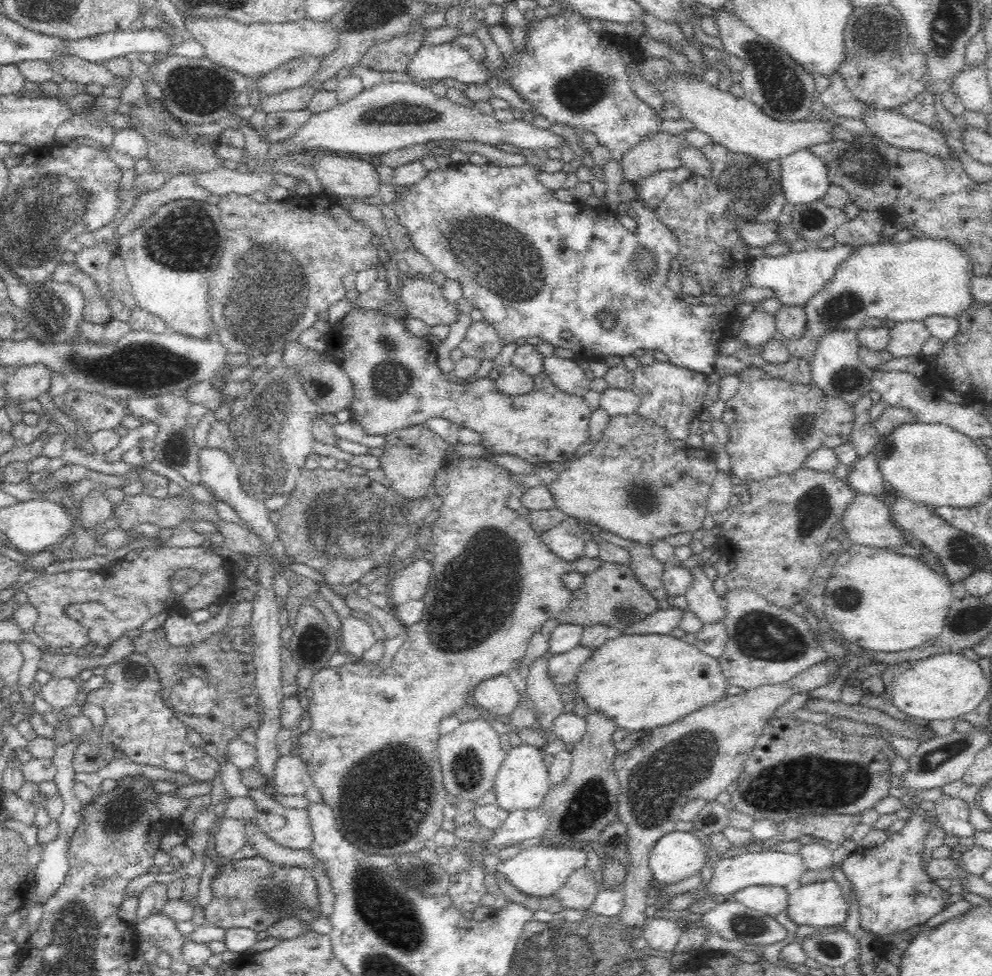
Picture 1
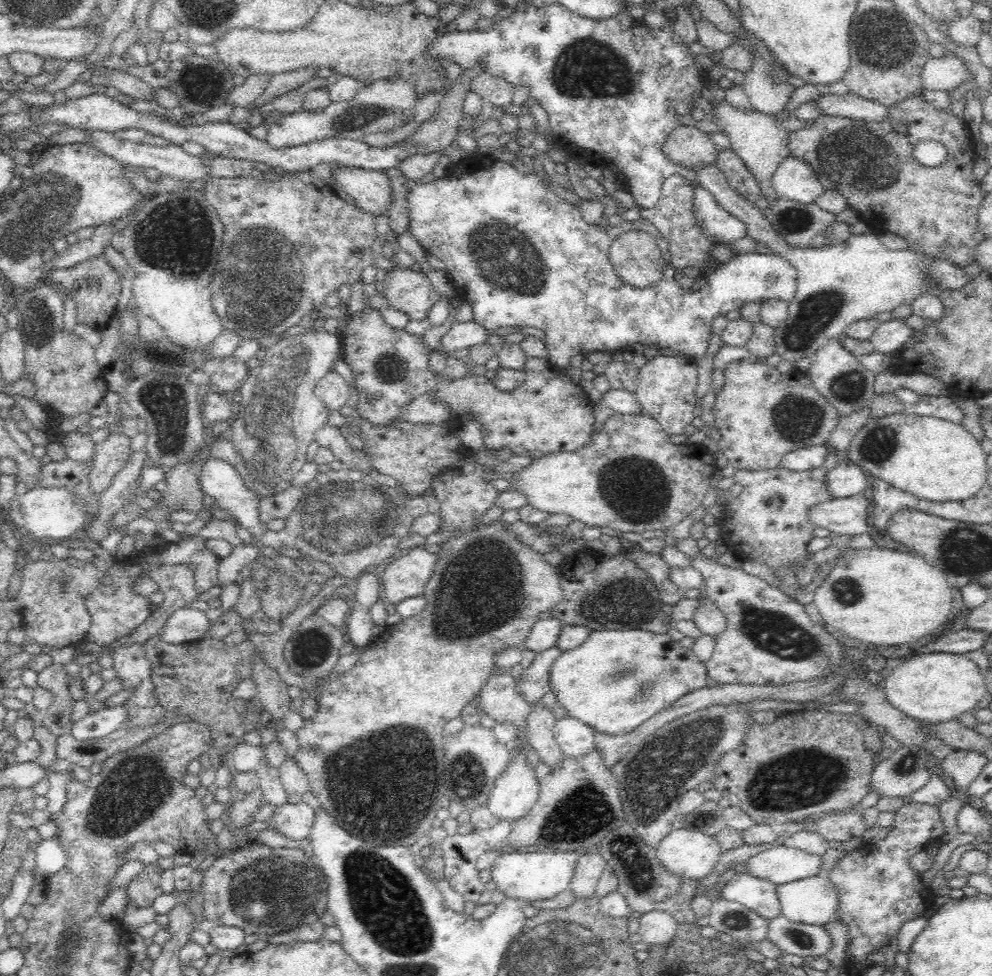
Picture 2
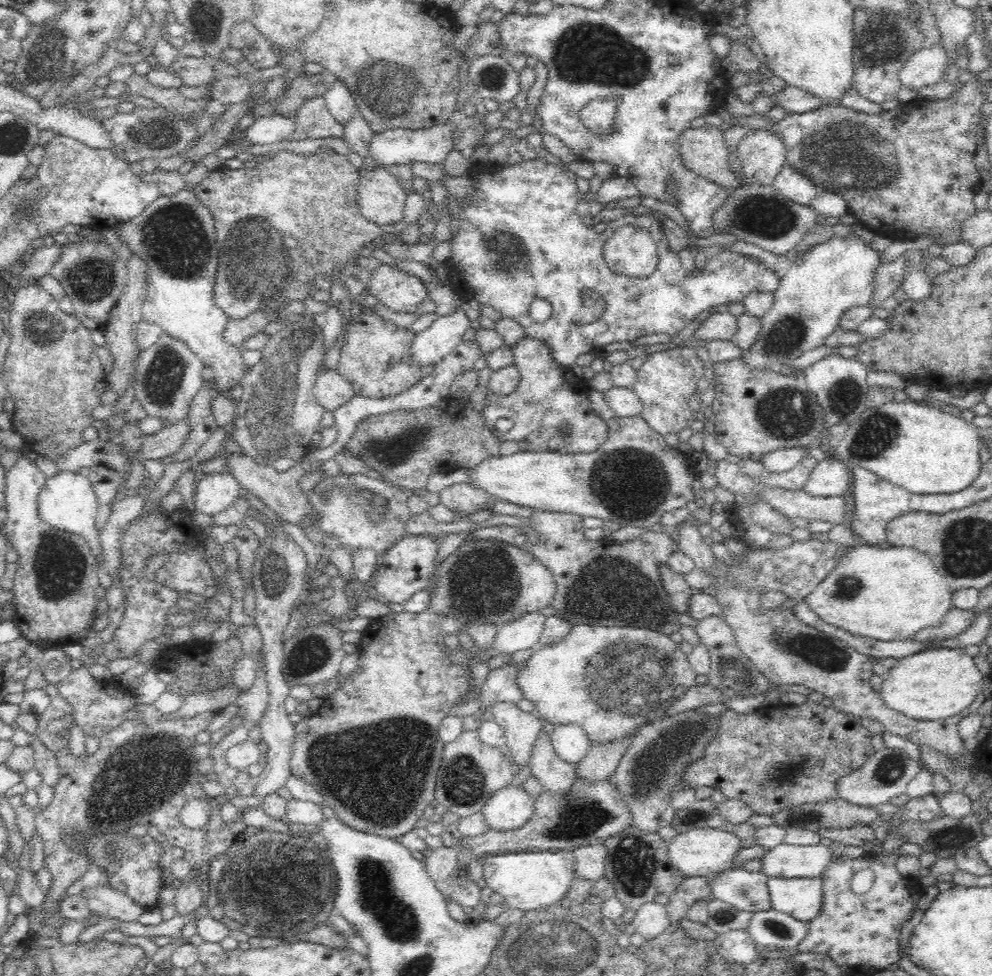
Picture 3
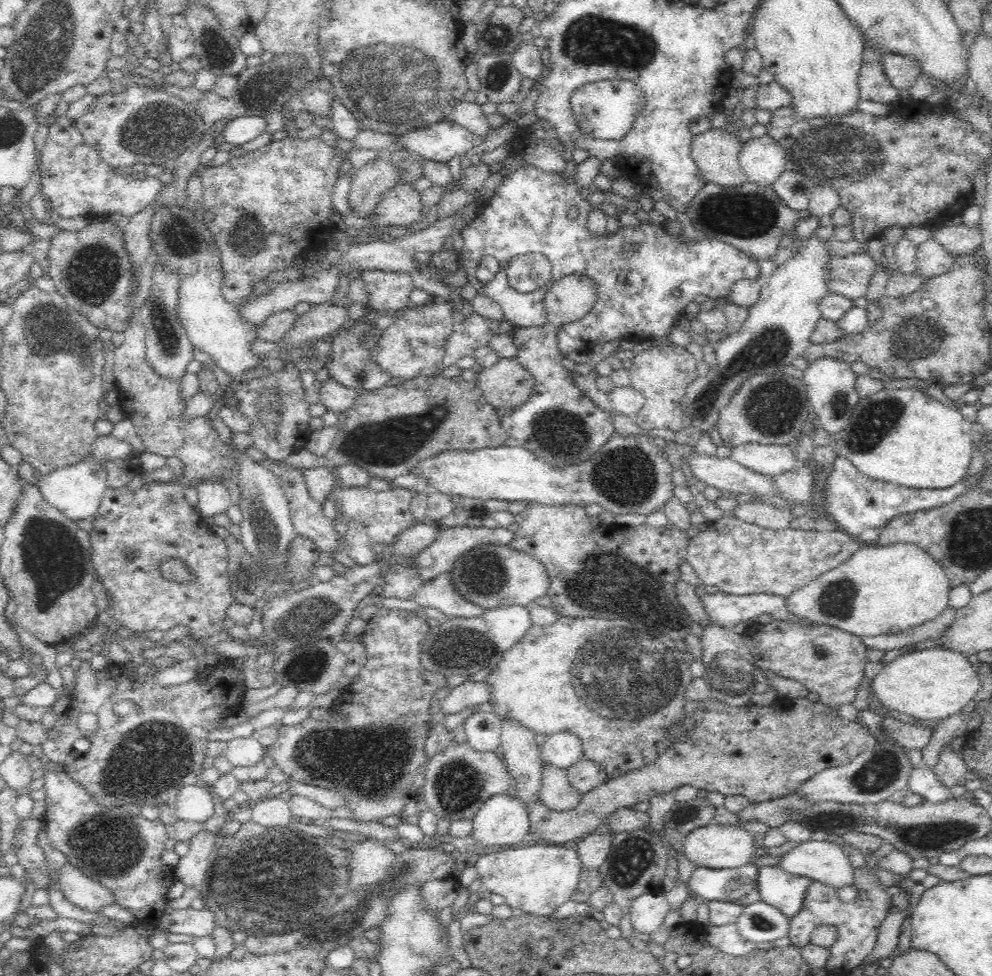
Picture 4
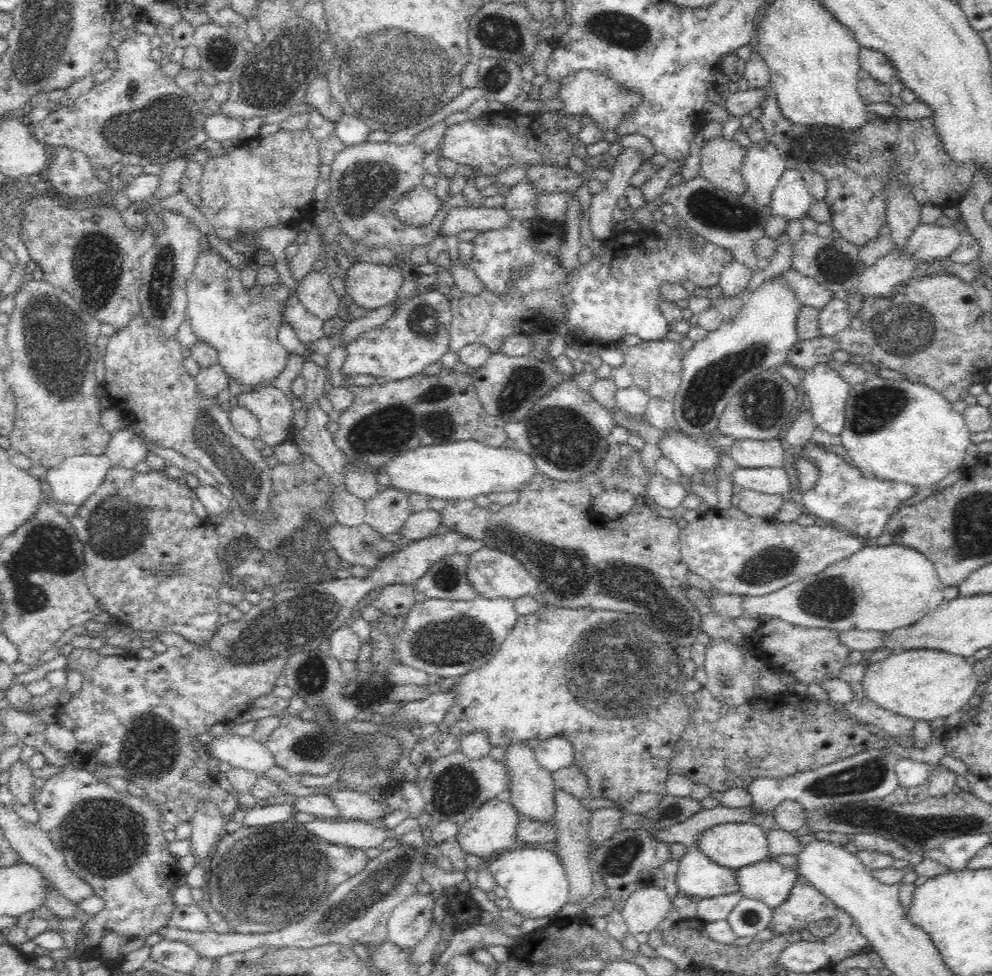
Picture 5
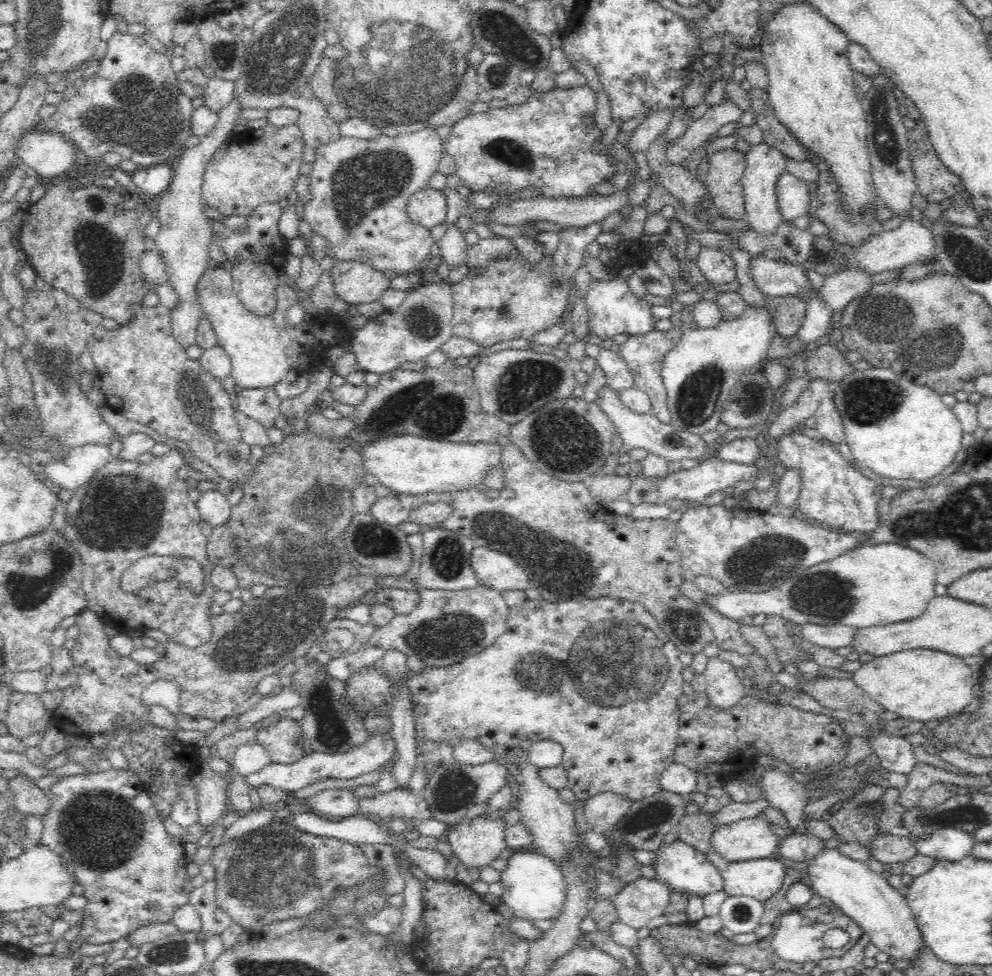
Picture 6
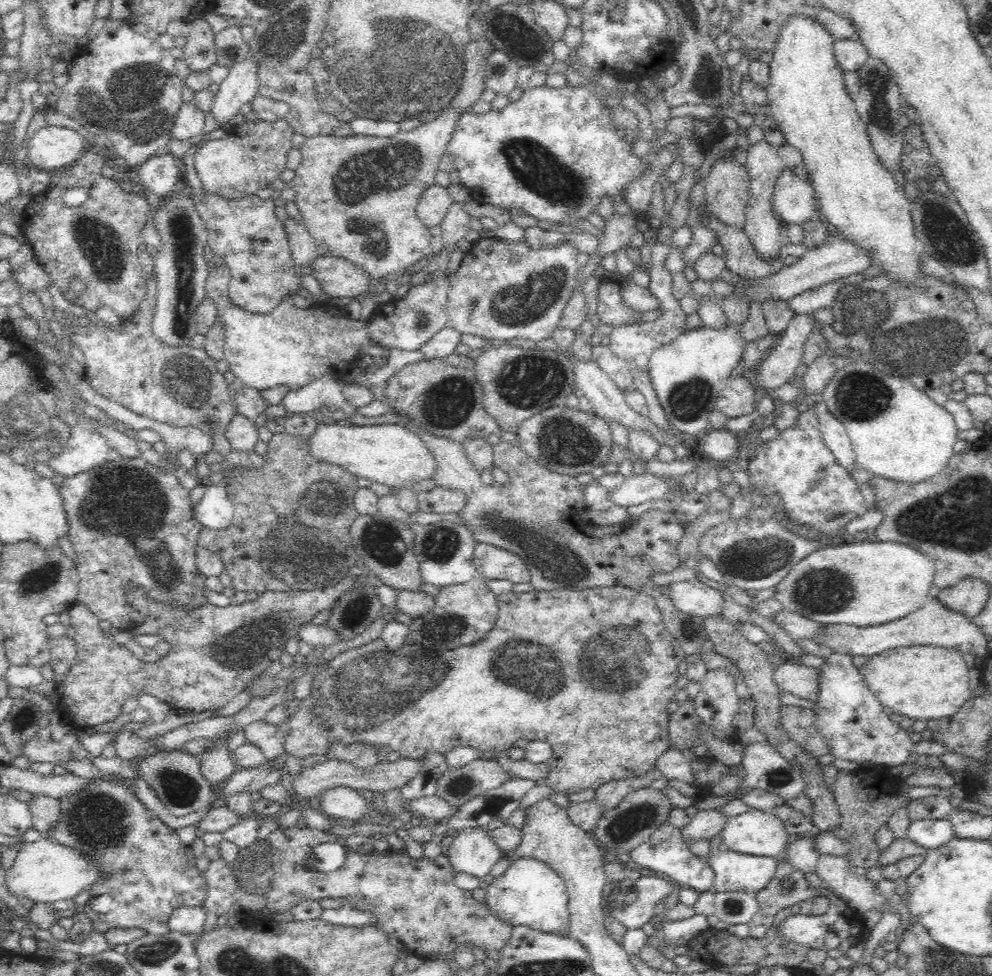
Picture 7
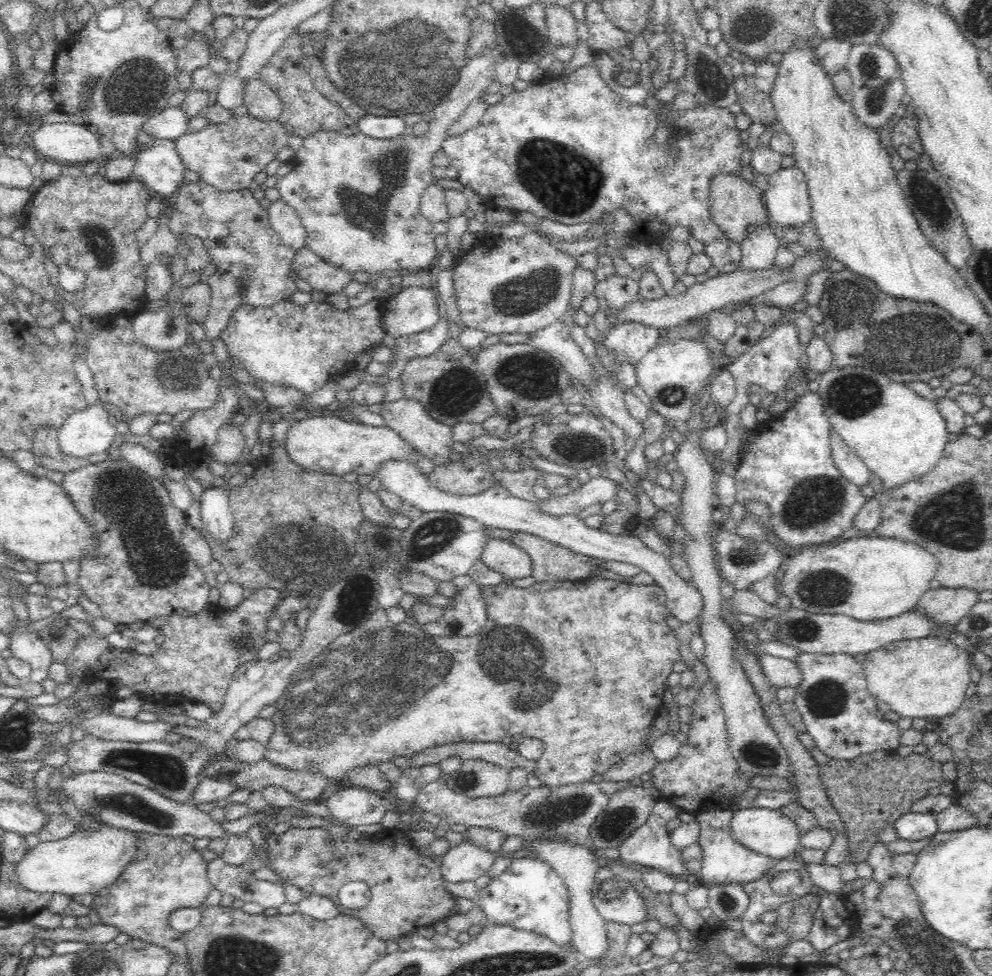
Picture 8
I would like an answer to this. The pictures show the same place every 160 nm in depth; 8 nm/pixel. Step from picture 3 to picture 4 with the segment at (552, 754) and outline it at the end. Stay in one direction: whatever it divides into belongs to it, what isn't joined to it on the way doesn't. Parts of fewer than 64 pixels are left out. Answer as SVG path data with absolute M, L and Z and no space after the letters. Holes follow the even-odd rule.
M540 758L540 775L538 797L548 808L566 811L580 802L582 794L570 784L566 768L550 766Z

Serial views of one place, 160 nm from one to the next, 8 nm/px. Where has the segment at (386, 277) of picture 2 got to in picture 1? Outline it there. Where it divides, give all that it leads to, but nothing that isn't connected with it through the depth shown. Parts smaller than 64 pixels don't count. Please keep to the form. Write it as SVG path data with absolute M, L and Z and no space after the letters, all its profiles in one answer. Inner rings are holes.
M407 275L401 277L399 294L401 295L401 304L405 306L407 312L412 317L418 318L428 324L428 326L452 326L459 314L456 303L448 302L446 297L443 295L443 289L435 285L430 280L423 281L422 279L414 276Z

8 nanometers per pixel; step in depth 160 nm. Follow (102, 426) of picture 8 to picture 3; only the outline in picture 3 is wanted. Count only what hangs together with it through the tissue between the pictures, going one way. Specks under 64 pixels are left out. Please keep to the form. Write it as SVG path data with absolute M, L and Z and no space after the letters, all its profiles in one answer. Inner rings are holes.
M62 472L48 477L38 494L38 517L53 530L80 536L92 548L100 548L99 532L96 529L97 500L90 481L80 474Z

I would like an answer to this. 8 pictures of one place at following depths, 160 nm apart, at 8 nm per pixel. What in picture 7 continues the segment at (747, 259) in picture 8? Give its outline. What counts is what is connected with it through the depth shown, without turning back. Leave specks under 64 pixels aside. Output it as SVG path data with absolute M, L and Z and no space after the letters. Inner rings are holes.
M762 140L756 144L749 145L745 167L749 178L749 196L745 206L745 222L743 231L750 239L755 251L762 257L778 258L781 244L783 244L784 224L779 220L774 212L773 196L775 184L778 181L780 173L783 171L783 162L778 154L777 148Z

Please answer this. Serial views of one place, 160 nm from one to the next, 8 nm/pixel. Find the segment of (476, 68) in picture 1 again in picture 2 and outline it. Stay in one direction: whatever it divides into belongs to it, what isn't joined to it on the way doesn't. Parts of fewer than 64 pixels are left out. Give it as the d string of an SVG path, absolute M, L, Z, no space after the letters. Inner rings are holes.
M556 2L553 4L543 4L541 7L535 7L532 4L528 4L524 10L514 11L509 18L498 19L492 24L489 30L478 31L455 31L446 32L443 36L435 39L428 47L427 54L435 62L440 62L441 59L448 59L449 63L458 65L464 71L471 71L474 67L480 67L480 70L476 74L488 73L492 77L502 79L508 84L512 85L512 89L516 88L528 88L529 97L533 101L536 101L544 110L548 113L548 122L551 132L556 136L558 140L561 140L563 145L573 146L574 152L572 156L586 156L588 159L592 159L598 162L602 167L612 170L614 174L618 176L620 183L624 183L629 189L629 192L635 198L635 201L644 208L654 208L656 203L662 196L662 188L666 183L666 180L670 178L684 178L690 183L696 185L696 206L697 209L696 218L699 225L706 231L706 234L716 240L717 243L725 243L728 245L740 238L746 238L748 236L746 223L742 222L739 218L729 214L727 210L724 210L717 202L714 196L706 191L703 186L697 184L697 178L692 169L684 169L678 166L670 160L666 159L666 155L662 153L662 142L668 138L670 132L674 130L679 124L677 122L676 114L688 114L690 108L694 104L694 98L692 96L700 94L700 88L703 80L706 80L706 74L700 73L696 67L694 67L694 61L697 60L697 56L690 52L688 49L689 45L683 42L674 32L672 26L670 28L652 29L646 27L643 19L635 19L622 12L616 16L610 17L604 20L590 20L586 17L578 16L573 12L570 12L567 8L564 8L560 3Z

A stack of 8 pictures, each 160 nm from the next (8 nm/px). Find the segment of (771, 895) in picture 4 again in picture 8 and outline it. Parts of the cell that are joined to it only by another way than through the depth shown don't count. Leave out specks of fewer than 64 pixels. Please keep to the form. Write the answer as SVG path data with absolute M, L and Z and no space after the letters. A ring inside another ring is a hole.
M714 809L697 814L697 820L701 826L698 843L704 854L699 871L700 881L701 885L708 889L726 884L746 886L750 882L760 880L773 865L773 861L768 856L752 852L732 839L732 835L730 835L732 814L733 811L727 809Z

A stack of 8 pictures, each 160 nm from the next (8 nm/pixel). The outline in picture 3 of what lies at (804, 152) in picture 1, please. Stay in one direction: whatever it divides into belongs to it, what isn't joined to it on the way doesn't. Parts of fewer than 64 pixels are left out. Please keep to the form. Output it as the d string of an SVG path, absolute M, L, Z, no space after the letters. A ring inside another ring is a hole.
M786 163L775 176L772 188L784 198L804 206L810 205L818 194L816 186L806 176Z

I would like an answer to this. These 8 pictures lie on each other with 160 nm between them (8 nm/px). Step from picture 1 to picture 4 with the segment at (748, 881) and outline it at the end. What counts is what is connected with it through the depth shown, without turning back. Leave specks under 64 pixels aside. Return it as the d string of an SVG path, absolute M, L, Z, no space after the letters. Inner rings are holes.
M824 840L803 842L780 856L776 866L794 876L841 889L855 885L854 870L840 845Z

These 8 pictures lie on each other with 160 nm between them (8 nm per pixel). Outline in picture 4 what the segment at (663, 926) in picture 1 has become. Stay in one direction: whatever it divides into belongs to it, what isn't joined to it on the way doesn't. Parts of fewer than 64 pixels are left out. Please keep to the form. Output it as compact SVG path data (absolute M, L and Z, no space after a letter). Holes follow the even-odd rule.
M649 890L646 894L638 896L631 904L630 921L633 931L652 938L662 927L669 910L664 892L655 895Z

